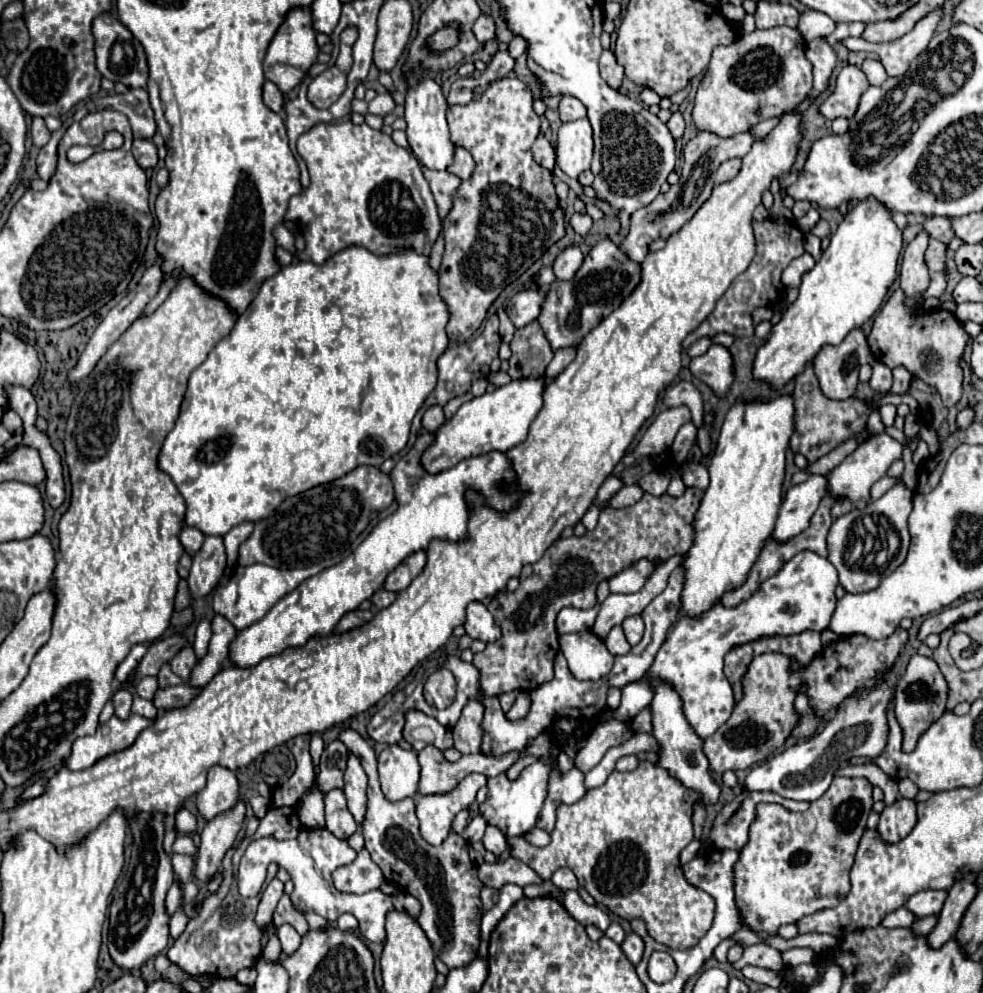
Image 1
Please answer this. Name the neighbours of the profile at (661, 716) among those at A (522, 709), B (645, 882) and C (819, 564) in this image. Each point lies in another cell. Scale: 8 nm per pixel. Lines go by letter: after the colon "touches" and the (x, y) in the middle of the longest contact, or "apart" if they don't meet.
A: apart
B: touches (678, 781)
C: touches (681, 700)

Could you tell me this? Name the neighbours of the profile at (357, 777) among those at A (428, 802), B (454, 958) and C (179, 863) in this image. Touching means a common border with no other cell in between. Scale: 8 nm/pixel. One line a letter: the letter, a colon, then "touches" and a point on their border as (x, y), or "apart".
A: apart
B: touches (367, 783)
C: apart

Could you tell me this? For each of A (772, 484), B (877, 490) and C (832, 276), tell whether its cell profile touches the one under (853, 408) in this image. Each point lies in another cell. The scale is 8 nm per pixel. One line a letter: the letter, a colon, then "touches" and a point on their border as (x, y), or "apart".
A: touches (793, 420)
B: apart
C: touches (802, 370)

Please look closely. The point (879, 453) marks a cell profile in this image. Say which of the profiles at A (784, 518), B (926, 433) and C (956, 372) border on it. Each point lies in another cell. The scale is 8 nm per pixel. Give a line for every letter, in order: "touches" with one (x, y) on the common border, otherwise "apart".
A: touches (828, 484)
B: apart
C: apart

